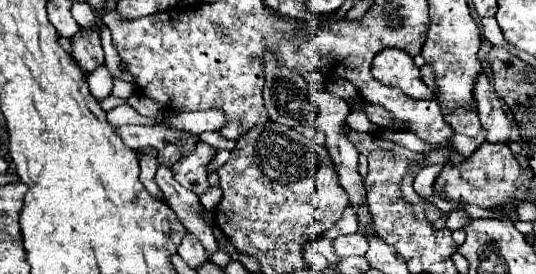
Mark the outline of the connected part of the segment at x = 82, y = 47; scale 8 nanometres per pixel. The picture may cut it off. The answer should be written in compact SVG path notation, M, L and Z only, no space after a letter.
M80 29L72 39L72 57L88 73L102 65L104 51L100 45L100 33L94 29Z

